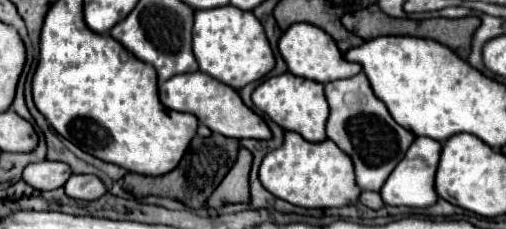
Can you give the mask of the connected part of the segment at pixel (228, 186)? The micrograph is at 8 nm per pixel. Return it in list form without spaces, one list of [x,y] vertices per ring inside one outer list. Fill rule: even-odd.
[[[241,147],[241,153],[233,165],[233,169],[225,175],[221,185],[209,197],[209,207],[219,209],[227,203],[249,203],[249,171],[251,171],[253,155],[249,149]]]

